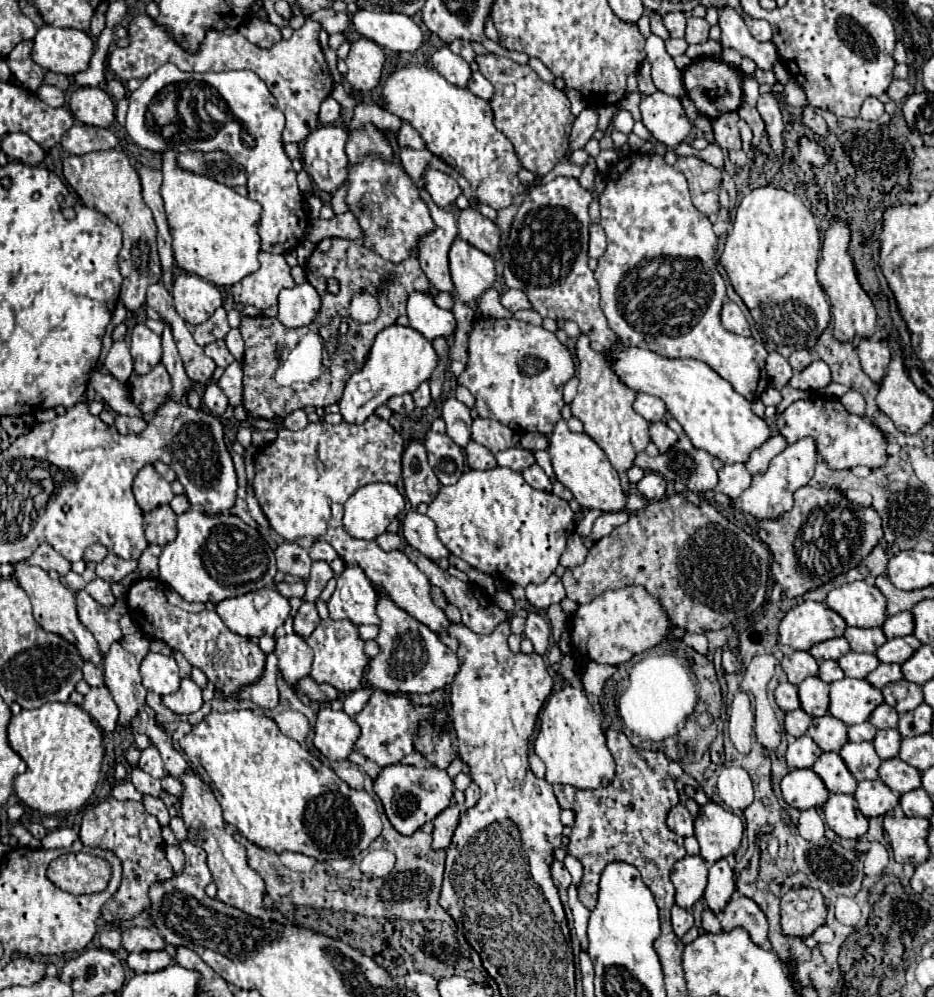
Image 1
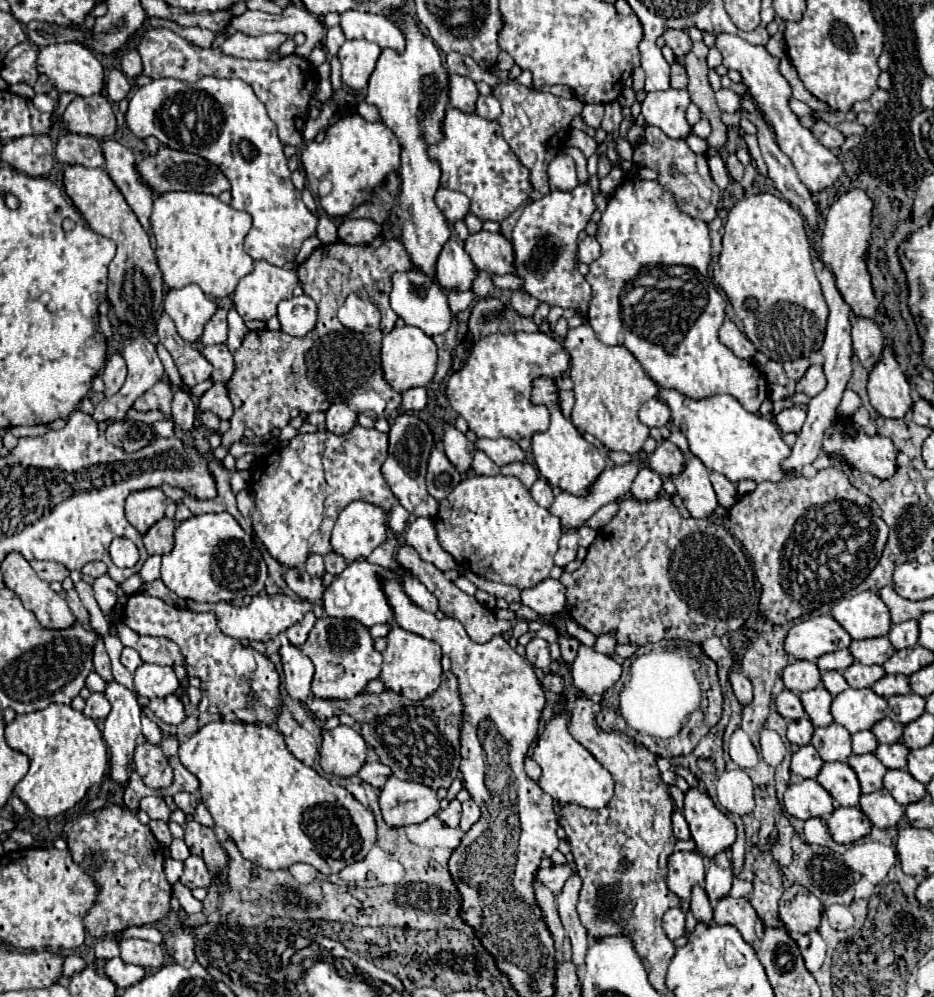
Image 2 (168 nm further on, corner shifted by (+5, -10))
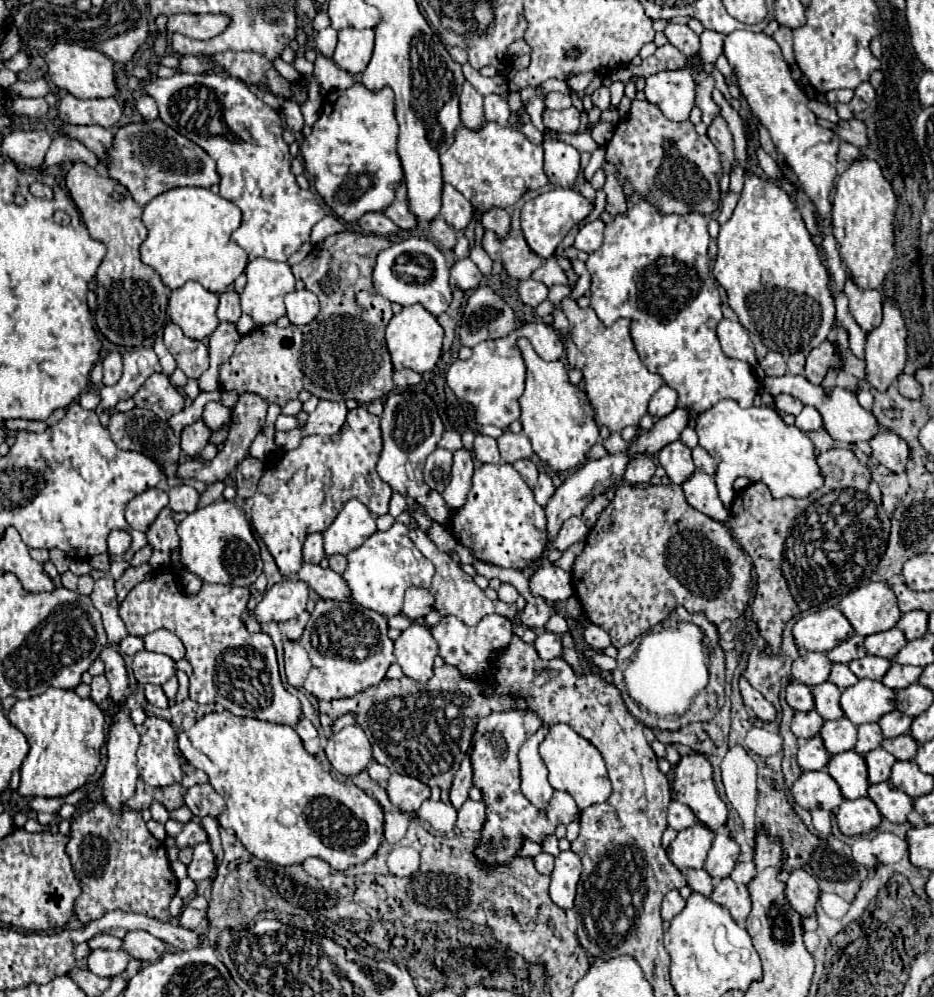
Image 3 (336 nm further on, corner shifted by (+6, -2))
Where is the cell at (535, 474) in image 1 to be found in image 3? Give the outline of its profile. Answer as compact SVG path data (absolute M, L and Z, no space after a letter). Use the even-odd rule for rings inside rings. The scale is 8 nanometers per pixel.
M541 472L541 474L539 474L539 484L537 484L537 488L535 488L533 492L535 492L535 500L537 500L541 506L545 506L545 504L551 500L551 496L555 494L553 480L551 480L545 472Z

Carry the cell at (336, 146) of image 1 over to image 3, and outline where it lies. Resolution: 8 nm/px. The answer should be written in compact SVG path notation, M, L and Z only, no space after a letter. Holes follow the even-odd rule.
M361 82L351 88L329 92L323 98L319 120L313 124L313 132L301 144L305 160L305 176L321 194L325 204L345 222L357 224L367 212L383 212L395 198L395 188L403 182L403 168L397 156L397 120L395 120L395 94L389 86L381 90L369 90Z

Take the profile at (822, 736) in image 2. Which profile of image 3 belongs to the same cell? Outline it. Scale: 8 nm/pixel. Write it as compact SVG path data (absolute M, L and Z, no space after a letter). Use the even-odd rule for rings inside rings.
M849 718L825 722L821 728L821 738L829 754L839 754L853 750L857 744L857 726Z

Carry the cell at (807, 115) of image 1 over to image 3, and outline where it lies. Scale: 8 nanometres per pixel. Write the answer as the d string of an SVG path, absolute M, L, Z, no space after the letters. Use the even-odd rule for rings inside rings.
M839 120L835 132L841 136L841 140L863 148L869 144L869 136L867 136L867 126L861 120Z

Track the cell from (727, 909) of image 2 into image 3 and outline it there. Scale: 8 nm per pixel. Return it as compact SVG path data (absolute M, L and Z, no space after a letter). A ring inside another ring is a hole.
M729 876L721 878L713 888L711 900L725 906L731 912L733 920L739 926L745 926L745 918L751 912L751 898L745 884L735 884Z

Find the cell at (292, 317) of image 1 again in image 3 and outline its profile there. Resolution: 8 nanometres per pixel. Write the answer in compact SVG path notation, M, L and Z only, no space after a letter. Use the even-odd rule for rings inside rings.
M295 290L285 296L287 318L295 326L309 324L319 314L319 300L311 290Z

